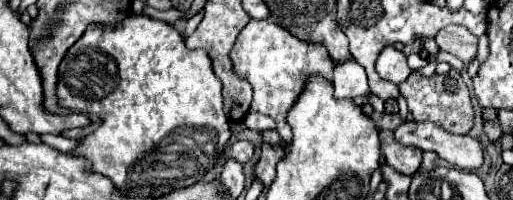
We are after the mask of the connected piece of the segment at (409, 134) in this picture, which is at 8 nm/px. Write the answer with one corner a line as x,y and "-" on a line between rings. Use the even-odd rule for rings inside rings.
406,121
398,125
394,137
402,145
414,145
422,151
436,151
440,159
458,169
472,171
484,163
484,147
478,139
468,135
452,135
430,121

